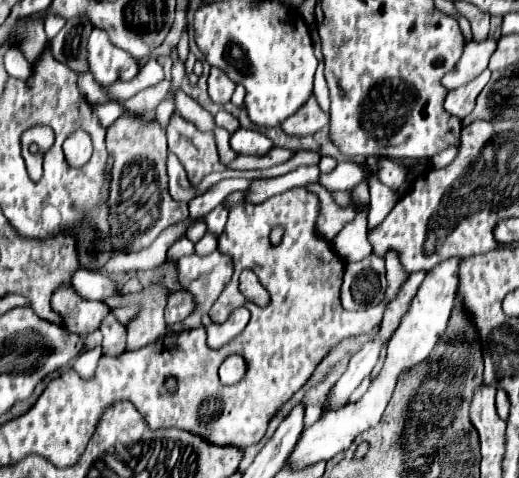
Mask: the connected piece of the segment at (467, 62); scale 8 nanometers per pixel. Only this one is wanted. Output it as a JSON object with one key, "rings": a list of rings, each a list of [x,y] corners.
{"rings":[[[487,37],[485,41],[469,41],[465,45],[463,57],[457,63],[457,67],[443,77],[443,85],[451,91],[473,81],[481,71],[487,69],[495,49],[497,49],[497,41],[491,37]]]}

